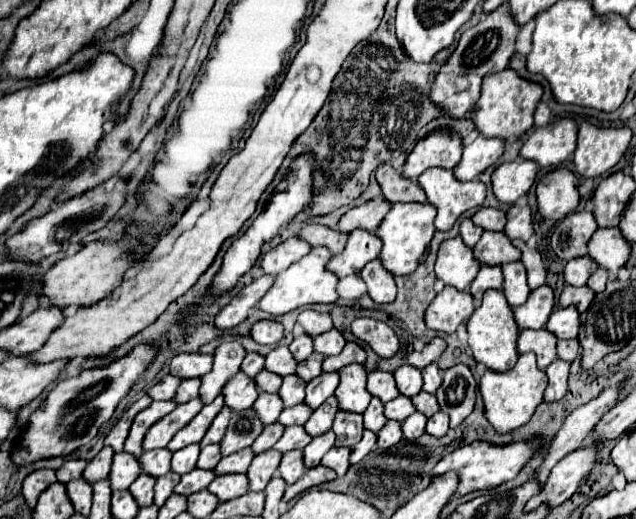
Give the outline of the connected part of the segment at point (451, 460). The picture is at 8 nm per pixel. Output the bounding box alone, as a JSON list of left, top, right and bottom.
[429,439,541,497]

